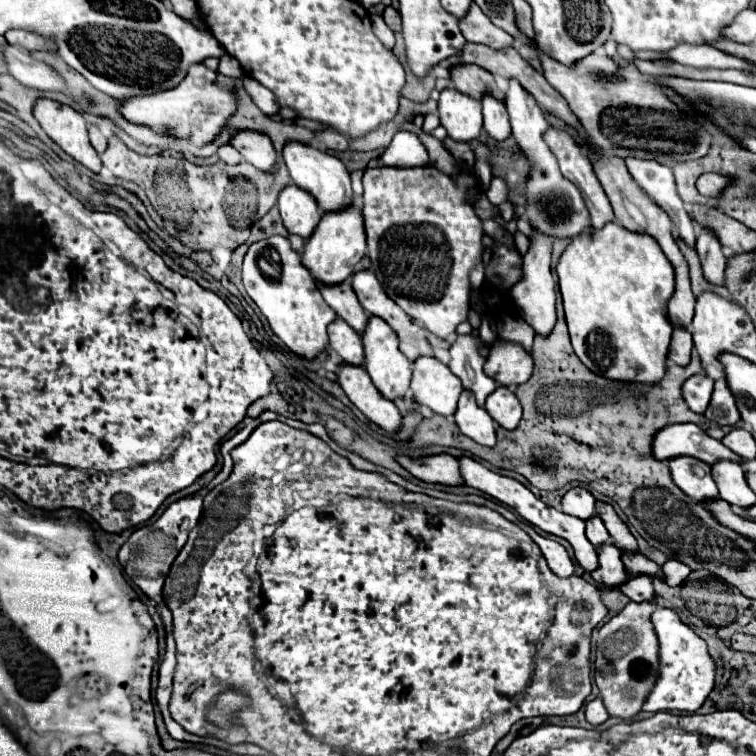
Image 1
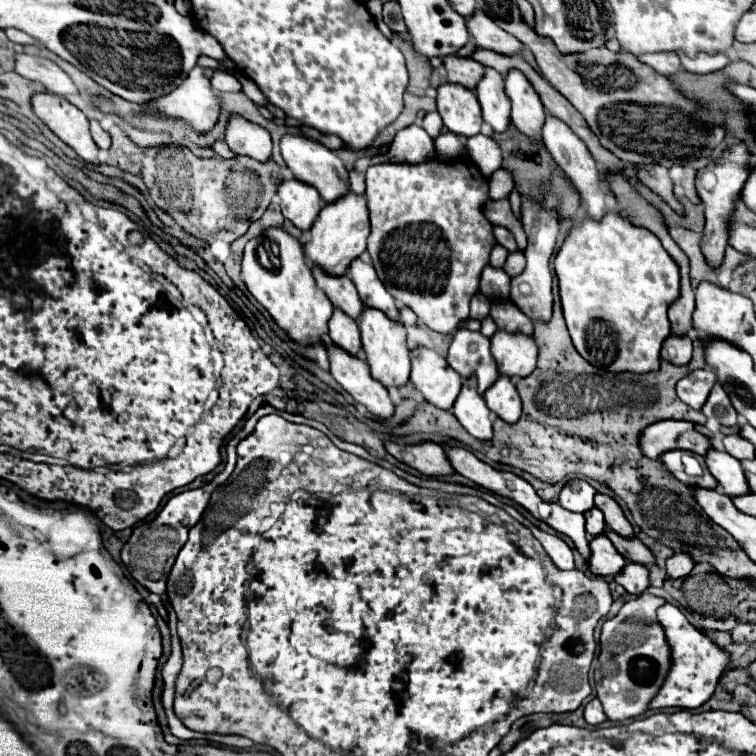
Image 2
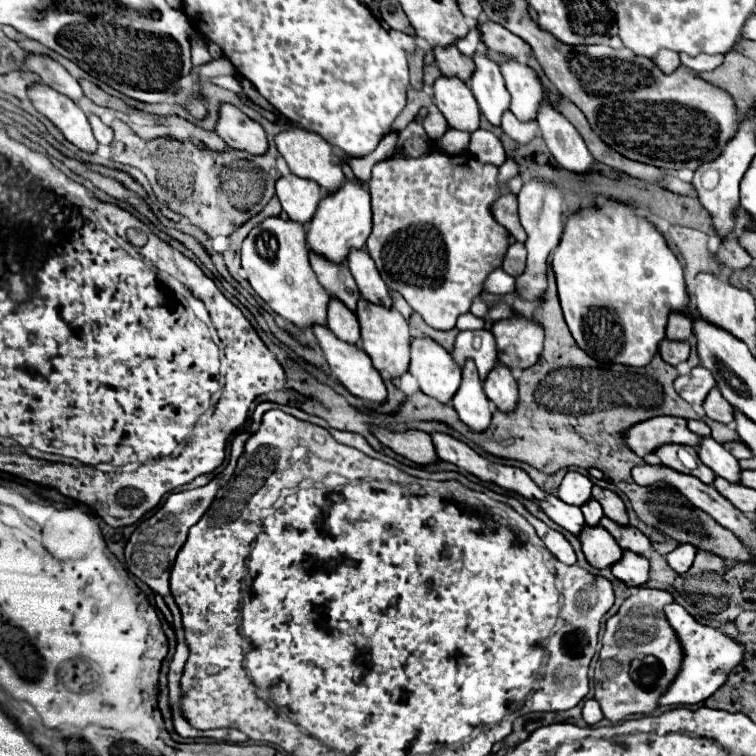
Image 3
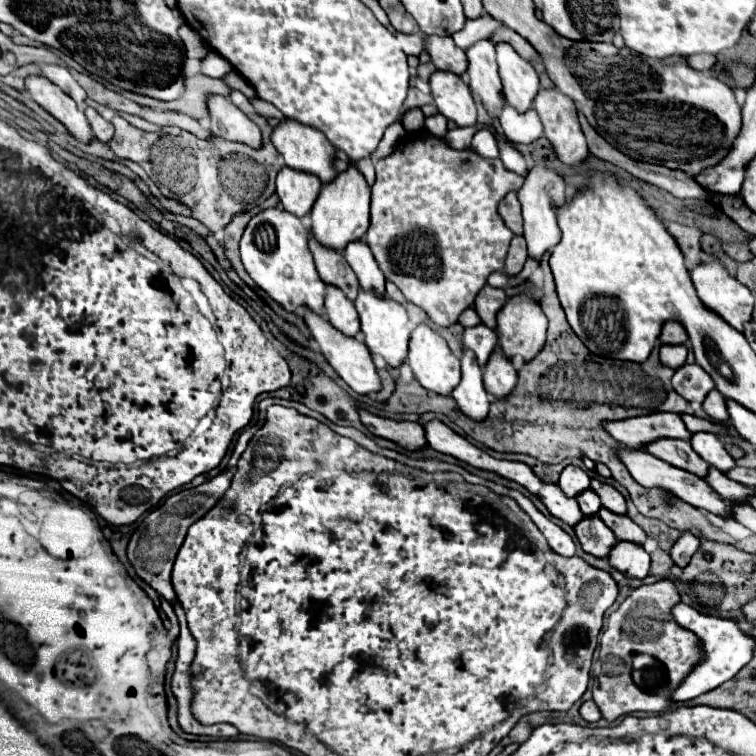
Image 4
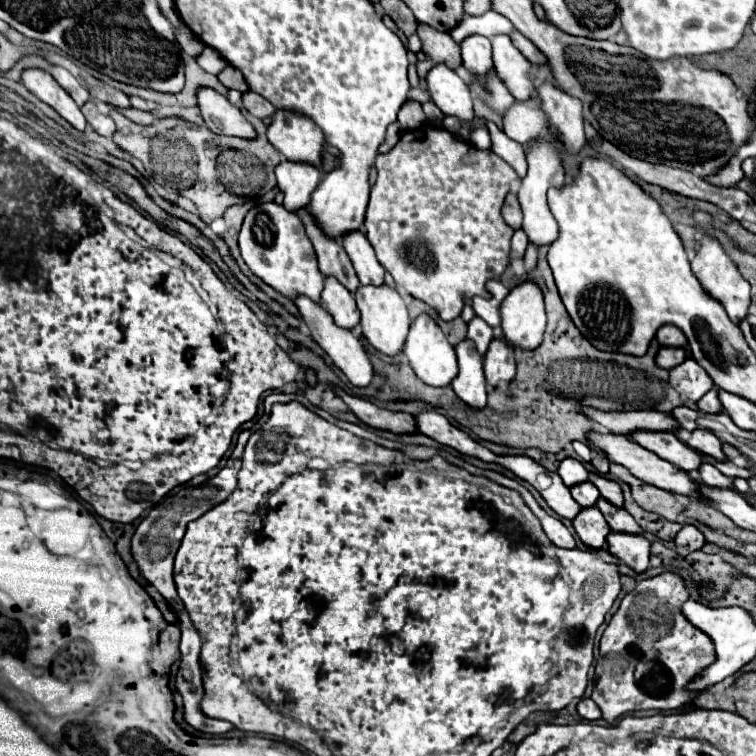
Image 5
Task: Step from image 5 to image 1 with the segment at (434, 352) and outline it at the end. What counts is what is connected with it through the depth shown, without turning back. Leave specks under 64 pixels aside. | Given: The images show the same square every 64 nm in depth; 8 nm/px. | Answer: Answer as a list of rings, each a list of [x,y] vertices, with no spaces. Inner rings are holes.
[[[422,356],[414,362],[410,394],[416,404],[430,408],[438,416],[454,416],[460,392],[460,380],[440,360]]]

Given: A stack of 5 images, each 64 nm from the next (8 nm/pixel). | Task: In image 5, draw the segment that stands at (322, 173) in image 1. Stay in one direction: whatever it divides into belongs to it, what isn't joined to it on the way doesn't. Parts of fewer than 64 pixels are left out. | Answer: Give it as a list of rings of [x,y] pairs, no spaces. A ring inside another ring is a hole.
[[[278,110],[274,122],[268,126],[268,140],[290,162],[314,164],[316,168],[322,166],[324,134],[312,120],[300,114]]]

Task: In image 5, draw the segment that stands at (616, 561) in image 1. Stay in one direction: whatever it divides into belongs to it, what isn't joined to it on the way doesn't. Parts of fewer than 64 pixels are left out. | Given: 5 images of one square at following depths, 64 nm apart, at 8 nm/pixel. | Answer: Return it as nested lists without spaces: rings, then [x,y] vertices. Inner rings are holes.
[[[582,508],[582,512],[572,522],[578,538],[592,550],[602,550],[606,546],[608,538],[608,524],[604,524],[604,516],[600,510],[594,508]]]

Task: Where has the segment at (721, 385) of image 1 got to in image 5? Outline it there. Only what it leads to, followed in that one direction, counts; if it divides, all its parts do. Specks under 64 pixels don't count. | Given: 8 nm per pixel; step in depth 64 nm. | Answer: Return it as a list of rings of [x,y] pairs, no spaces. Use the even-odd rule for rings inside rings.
[[[712,388],[712,392],[708,392],[708,394],[698,402],[698,408],[700,408],[702,412],[706,412],[706,414],[710,414],[710,412],[722,412],[724,408],[722,408],[722,404],[720,404],[718,390]]]

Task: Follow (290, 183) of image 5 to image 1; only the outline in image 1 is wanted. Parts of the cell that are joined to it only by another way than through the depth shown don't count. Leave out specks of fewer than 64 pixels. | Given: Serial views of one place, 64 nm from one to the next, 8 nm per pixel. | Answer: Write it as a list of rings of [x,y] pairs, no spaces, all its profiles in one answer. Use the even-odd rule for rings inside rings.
[[[290,184],[280,192],[278,198],[278,210],[282,216],[282,222],[290,234],[298,234],[304,240],[312,236],[314,228],[318,226],[322,218],[322,210],[316,206],[316,200],[300,190],[298,186]]]

